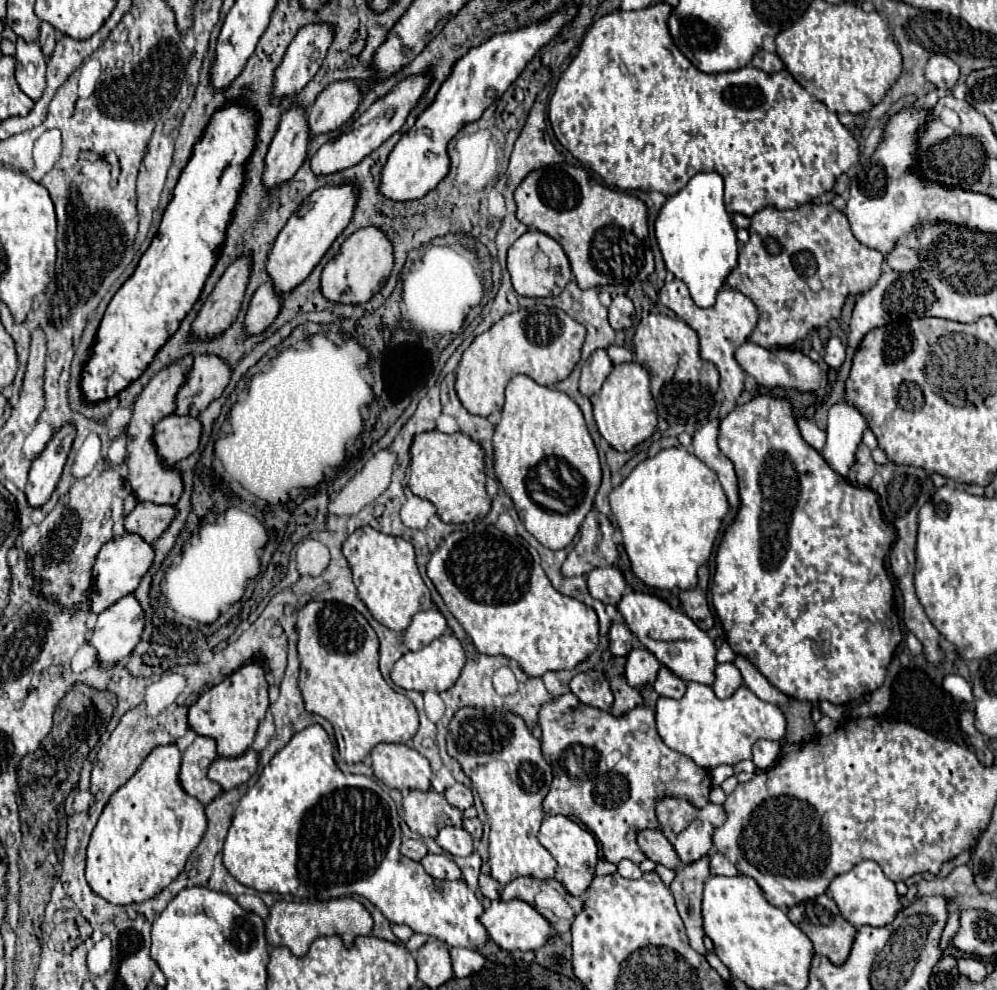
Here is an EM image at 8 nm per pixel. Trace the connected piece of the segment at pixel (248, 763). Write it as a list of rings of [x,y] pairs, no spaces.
[[[248,750],[246,754],[238,758],[216,758],[212,766],[208,768],[208,778],[220,784],[222,790],[232,790],[244,782],[256,772],[258,768],[258,754]]]

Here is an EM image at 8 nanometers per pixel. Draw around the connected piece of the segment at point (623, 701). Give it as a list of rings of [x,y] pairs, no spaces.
[[[614,658],[612,660],[612,692],[614,692],[614,706],[612,706],[612,714],[614,716],[622,716],[628,710],[636,708],[642,704],[642,694],[634,688],[628,688],[626,680],[624,680],[624,658]]]

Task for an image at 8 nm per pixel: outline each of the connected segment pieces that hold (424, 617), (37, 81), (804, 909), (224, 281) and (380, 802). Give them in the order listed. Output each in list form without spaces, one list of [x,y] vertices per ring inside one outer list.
[[[438,610],[416,612],[404,632],[404,644],[410,650],[422,650],[446,630],[446,618]]]
[[[24,38],[16,40],[14,58],[18,86],[36,102],[46,88],[46,58],[36,42],[24,42]]]
[[[822,894],[822,896],[814,898],[814,900],[800,902],[800,904],[792,906],[792,908],[788,910],[788,918],[790,918],[796,926],[800,926],[800,930],[812,940],[816,954],[828,956],[834,964],[842,964],[842,962],[848,958],[850,948],[852,948],[852,944],[854,944],[856,928],[842,918],[838,906],[834,904],[834,900],[832,900],[830,896]]]
[[[248,254],[236,258],[236,262],[228,266],[228,270],[218,280],[216,288],[212,290],[212,294],[208,296],[208,300],[204,302],[202,310],[198,312],[192,324],[194,336],[208,338],[222,334],[236,320],[248,286],[250,268],[252,268],[252,258],[248,258]]]
[[[312,724],[312,726],[304,728],[302,732],[294,734],[292,740],[264,766],[264,772],[260,774],[258,782],[240,798],[240,804],[238,804],[238,808],[234,812],[234,818],[232,818],[232,826],[230,826],[228,836],[224,840],[224,866],[228,868],[228,872],[240,884],[244,884],[248,888],[254,888],[258,892],[292,894],[292,896],[298,896],[298,898],[304,898],[304,900],[316,900],[316,896],[318,898],[340,898],[340,896],[358,894],[358,896],[368,898],[376,908],[380,908],[380,912],[390,922],[406,924],[414,932],[422,932],[426,936],[434,936],[440,942],[450,944],[450,946],[464,946],[464,948],[472,948],[472,950],[484,948],[486,940],[488,940],[488,932],[486,932],[486,928],[480,922],[480,914],[484,912],[484,906],[476,898],[476,894],[468,888],[468,884],[464,880],[454,880],[454,882],[450,882],[450,880],[436,880],[436,878],[426,874],[426,870],[424,870],[424,866],[420,862],[414,862],[414,860],[402,856],[400,854],[400,838],[402,838],[402,834],[400,834],[400,816],[396,812],[394,800],[388,794],[388,788],[378,784],[374,778],[368,778],[368,776],[343,774],[342,770],[336,766],[332,754],[334,754],[334,748],[332,748],[332,742],[330,742],[326,730],[320,724]]]

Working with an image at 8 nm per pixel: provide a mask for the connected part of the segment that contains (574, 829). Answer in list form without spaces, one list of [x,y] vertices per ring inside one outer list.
[[[548,816],[548,818],[544,818],[542,828],[538,832],[538,842],[558,862],[556,880],[568,890],[568,894],[582,896],[594,878],[594,866],[598,862],[596,838],[586,828],[582,828],[580,824],[576,824],[574,820],[570,820],[566,816]]]

